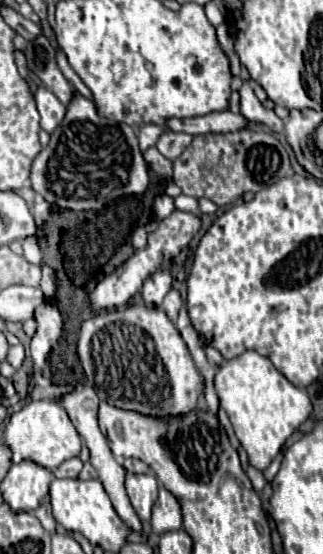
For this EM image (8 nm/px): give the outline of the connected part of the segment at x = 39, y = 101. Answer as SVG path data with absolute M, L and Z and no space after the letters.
M38 87L38 91L34 93L34 101L36 101L36 109L40 113L40 127L44 131L52 133L58 127L58 123L64 119L66 107L46 87Z

